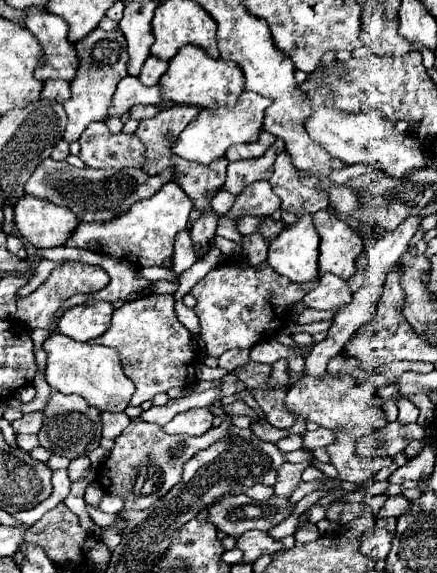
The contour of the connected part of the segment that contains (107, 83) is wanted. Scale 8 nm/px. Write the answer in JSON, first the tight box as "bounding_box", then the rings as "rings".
{"bounding_box":[63,29,129,143],"rings":[[[93,29],[83,41],[75,43],[75,49],[77,49],[81,65],[75,79],[71,81],[71,99],[63,103],[67,111],[67,119],[69,119],[65,137],[63,137],[67,143],[77,141],[89,123],[107,119],[111,97],[117,89],[117,83],[127,75],[127,61],[129,61],[127,43],[119,29],[113,29],[113,31]]]}

